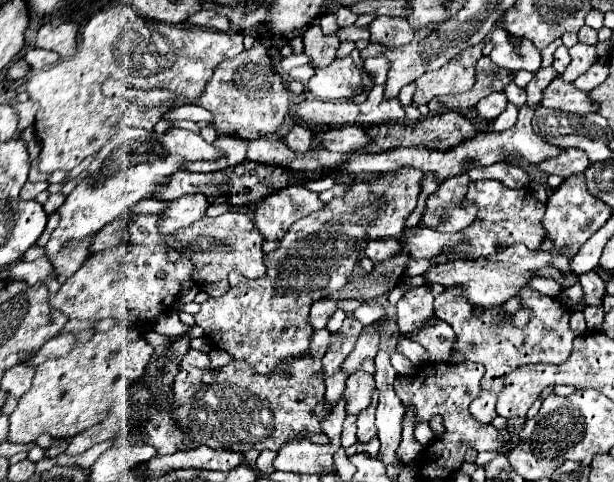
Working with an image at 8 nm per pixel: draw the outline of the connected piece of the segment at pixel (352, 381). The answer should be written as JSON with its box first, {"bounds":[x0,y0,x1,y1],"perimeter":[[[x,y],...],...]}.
{"bounds":[344,374,374,414],"perimeter":[[[354,374],[346,378],[346,392],[344,396],[348,398],[348,414],[360,414],[370,406],[370,398],[374,392],[374,378],[370,374]]]}

